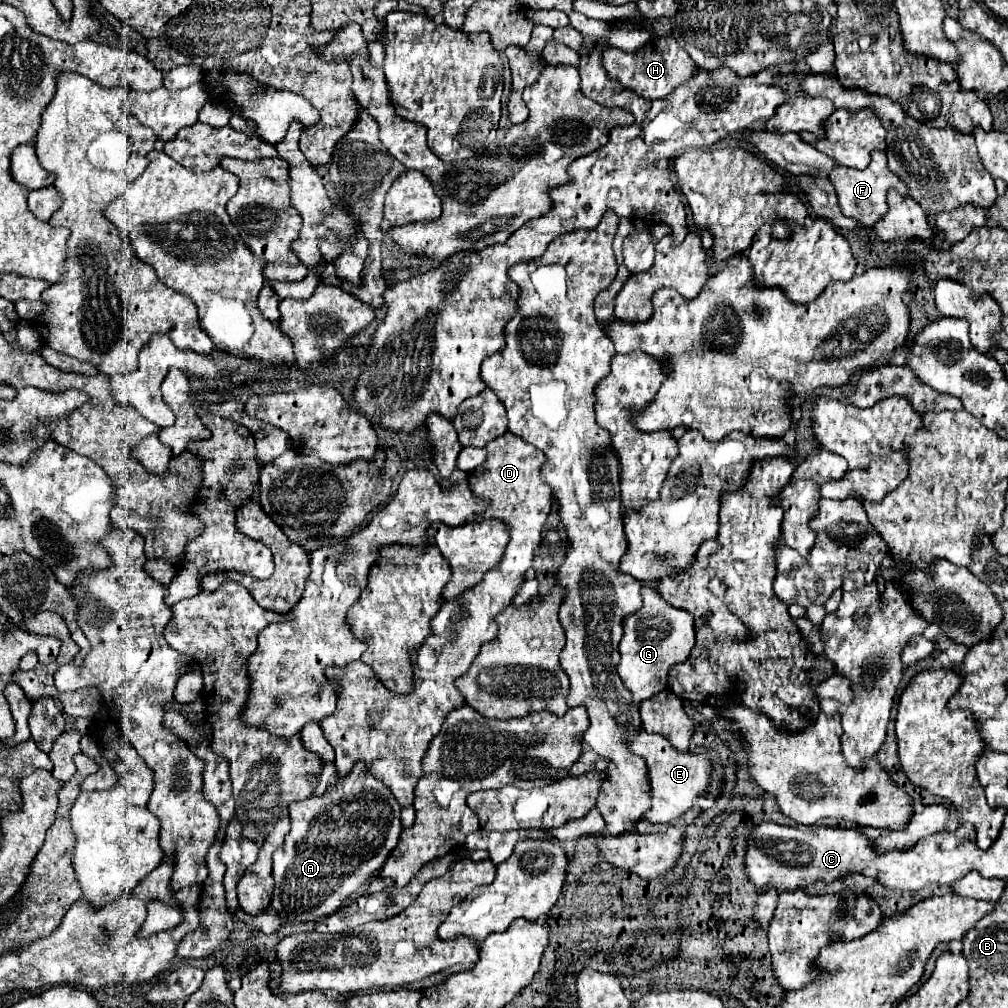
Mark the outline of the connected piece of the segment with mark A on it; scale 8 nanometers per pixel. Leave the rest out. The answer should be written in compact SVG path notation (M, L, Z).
M355 762L345 778L337 784L329 786L321 796L311 796L301 802L293 802L289 806L291 814L291 830L285 836L285 842L273 854L273 908L275 910L291 910L285 920L321 920L327 914L333 914L341 902L355 892L375 870L379 870L387 858L387 854L397 846L397 838L401 834L401 806L379 782L371 770L367 770L365 762Z

